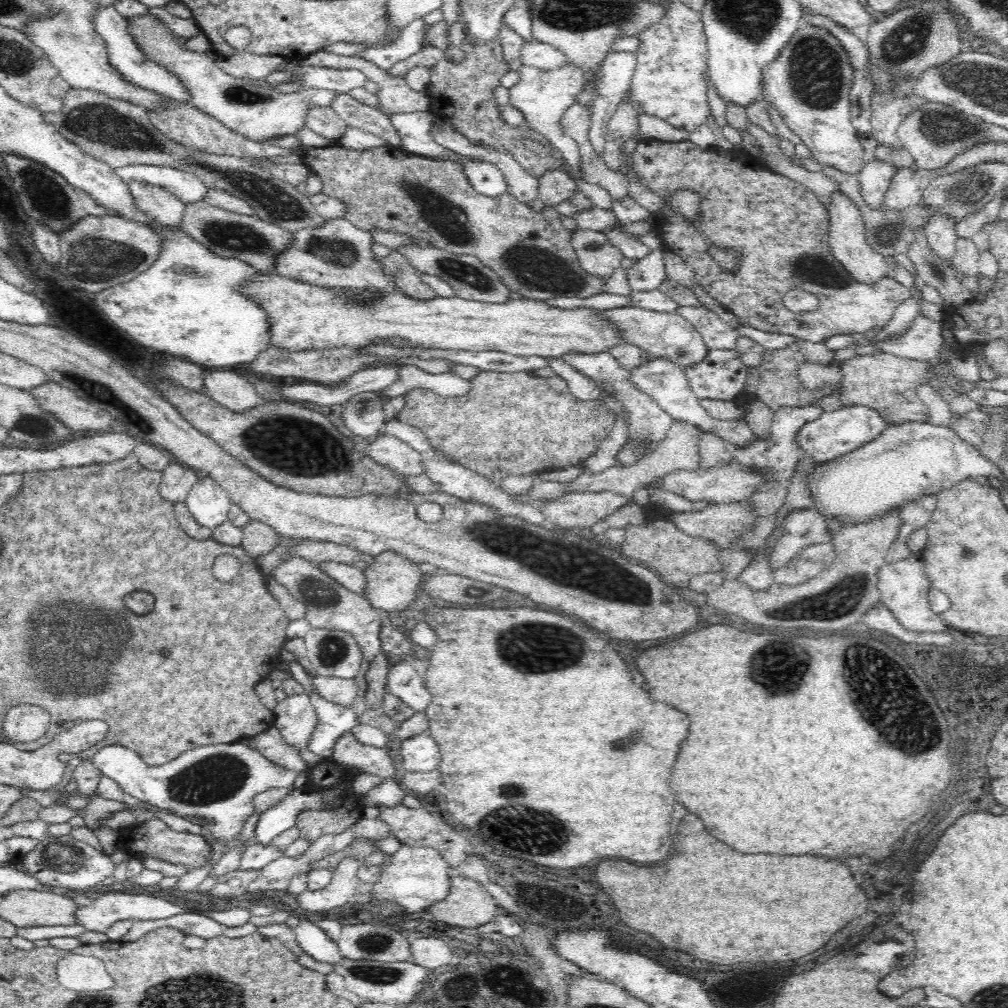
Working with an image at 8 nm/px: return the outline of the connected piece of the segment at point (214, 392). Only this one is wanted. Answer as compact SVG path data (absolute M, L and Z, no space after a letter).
M230 368L205 372L204 394L234 412L250 410L258 404L252 382L245 373L236 373Z

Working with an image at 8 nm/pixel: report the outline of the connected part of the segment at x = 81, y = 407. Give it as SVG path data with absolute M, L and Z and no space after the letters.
M48 380L29 390L40 409L54 415L73 432L101 433L113 429L116 420L107 410L80 398L73 390Z

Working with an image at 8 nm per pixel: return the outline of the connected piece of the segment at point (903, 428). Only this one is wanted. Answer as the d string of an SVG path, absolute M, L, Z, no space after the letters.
M905 422L904 424L897 425L889 425L886 427L886 430L879 434L874 440L867 442L864 446L849 452L848 454L844 454L840 456L840 458L836 458L834 460L830 460L830 462L824 462L824 464L814 464L814 474L813 476L809 476L809 474L804 474L804 477L808 477L808 487L811 489L811 494L813 495L813 500L816 502L816 509L820 511L820 514L824 517L834 517L840 520L840 523L843 524L860 524L860 522L870 522L870 520L876 520L876 518L882 518L884 513L887 513L892 509L901 509L906 504L910 504L910 502L914 502L916 500L920 500L924 495L937 495L944 489L952 489L958 482L962 482L968 478L974 478L975 476L986 476L987 478L998 478L1003 479L1002 471L998 469L998 467L992 463L992 461L988 460L988 458L984 457L982 453L980 453L979 447L975 447L972 444L962 440L960 436L950 427L948 426L940 426L930 422Z

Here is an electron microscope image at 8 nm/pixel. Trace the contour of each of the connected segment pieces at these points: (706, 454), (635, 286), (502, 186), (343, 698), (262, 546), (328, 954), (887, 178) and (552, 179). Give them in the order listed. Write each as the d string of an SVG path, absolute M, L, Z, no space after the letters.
M708 431L700 432L698 451L700 451L700 469L711 469L735 458L737 447L722 437Z
M663 248L651 249L642 258L635 259L635 264L626 269L629 285L634 292L650 292L659 289L659 284L667 279Z
M464 160L460 165L476 192L490 198L507 192L506 179L495 164L482 160L476 160L476 162Z
M313 676L313 688L327 701L351 708L358 694L355 679Z
M251 519L244 528L242 528L244 538L241 540L241 546L248 551L248 555L256 560L270 552L280 541L282 535L278 535L268 524L258 520Z
M301 918L301 921L293 929L298 944L312 958L333 965L342 962L343 956L336 941L314 922L308 922Z
M872 160L862 167L857 176L864 204L872 209L884 210L885 194L896 176L896 166L887 161Z
M558 168L539 176L538 202L544 202L548 207L555 207L560 202L569 200L574 191L579 189L577 180L569 174L570 171Z

